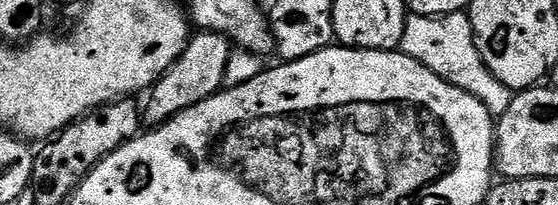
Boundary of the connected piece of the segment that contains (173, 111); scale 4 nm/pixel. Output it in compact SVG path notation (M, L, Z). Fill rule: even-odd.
M199 31L188 40L185 51L165 71L161 80L155 82L150 90L147 105L142 106L144 126L154 127L164 125L169 118L176 117L181 111L189 111L189 107L197 107L205 99L224 88L225 67L229 64L229 55L233 46L227 38L220 33Z

